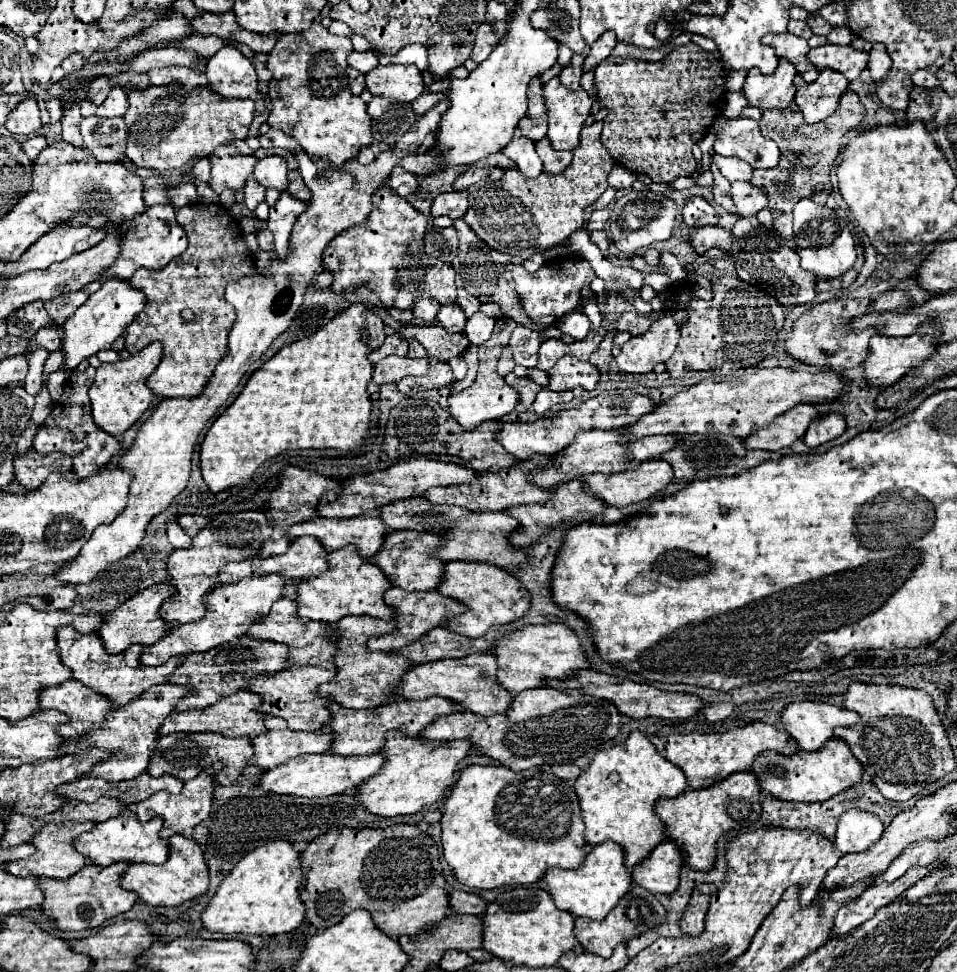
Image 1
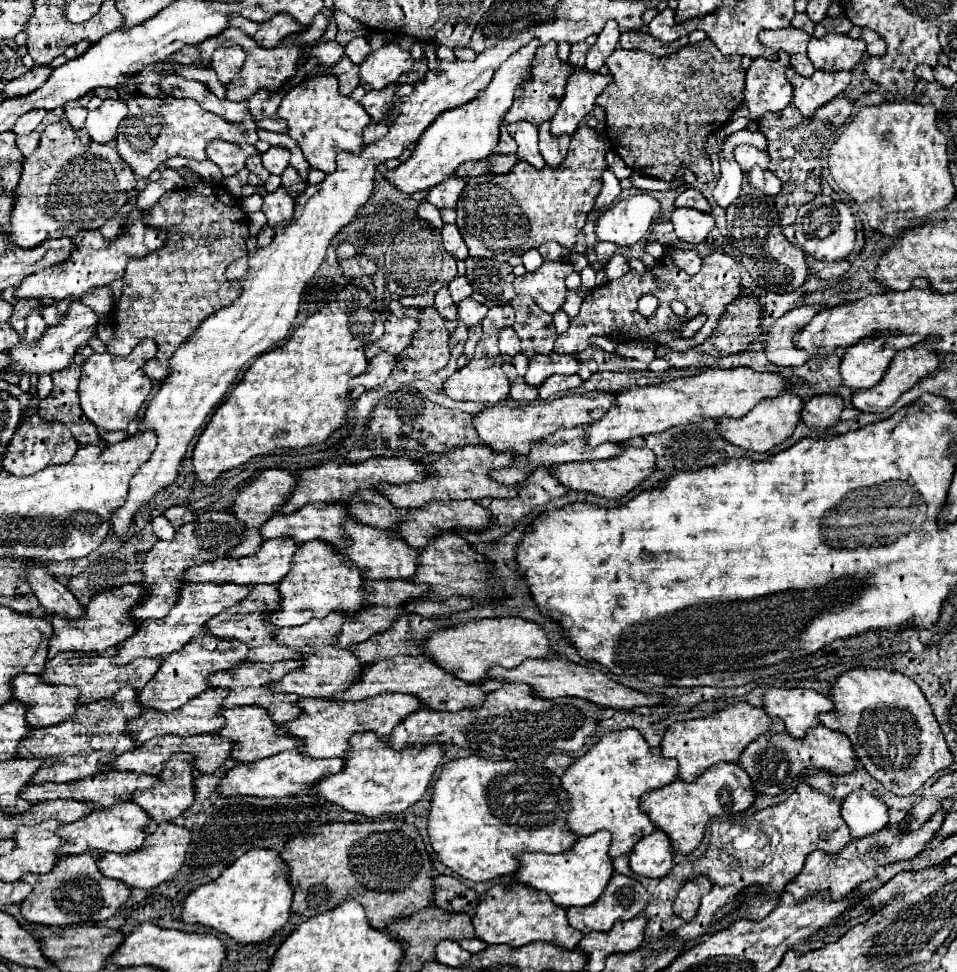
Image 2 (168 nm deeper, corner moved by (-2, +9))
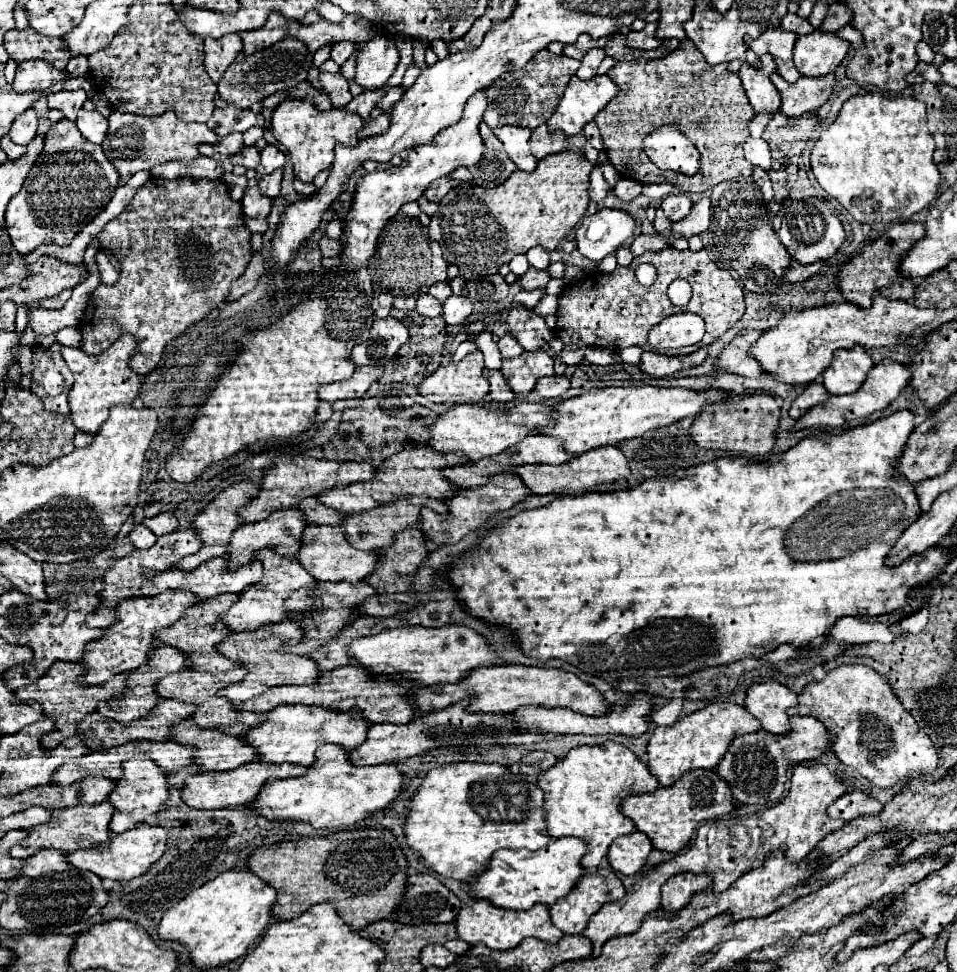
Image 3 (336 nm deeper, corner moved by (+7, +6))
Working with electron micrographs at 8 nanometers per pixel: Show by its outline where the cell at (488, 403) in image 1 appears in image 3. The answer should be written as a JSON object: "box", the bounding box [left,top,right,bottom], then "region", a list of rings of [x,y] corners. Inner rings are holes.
{"box":[418,349,490,403],"region":[[[476,349],[474,353],[466,355],[460,363],[438,367],[418,385],[418,391],[422,395],[432,393],[432,395],[466,397],[468,401],[478,403],[490,391],[490,383],[482,377],[482,369],[484,369],[482,351]]]}

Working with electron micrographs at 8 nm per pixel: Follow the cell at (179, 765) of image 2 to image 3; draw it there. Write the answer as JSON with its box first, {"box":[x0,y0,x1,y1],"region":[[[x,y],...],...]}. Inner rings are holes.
{"box":[110,759,168,833],"region":[[[126,759],[122,763],[124,777],[118,779],[116,789],[110,793],[110,803],[116,807],[114,819],[110,823],[112,833],[124,833],[140,823],[156,823],[158,811],[168,801],[168,775],[150,759]]]}

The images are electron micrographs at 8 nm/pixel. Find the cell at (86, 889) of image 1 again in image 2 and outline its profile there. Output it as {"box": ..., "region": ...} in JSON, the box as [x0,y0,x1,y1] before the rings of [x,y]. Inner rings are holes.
{"box":[21,852,129,926],"region":[[[83,852],[73,856],[61,856],[57,866],[47,874],[27,874],[21,880],[31,884],[31,894],[21,902],[21,914],[25,920],[43,926],[67,926],[67,924],[95,924],[111,918],[117,908],[129,898],[129,886],[121,880],[107,878],[97,868],[97,852]]]}

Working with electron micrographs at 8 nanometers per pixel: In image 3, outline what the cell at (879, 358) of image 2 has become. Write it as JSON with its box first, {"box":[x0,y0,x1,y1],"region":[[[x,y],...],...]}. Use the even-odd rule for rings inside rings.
{"box":[822,347,874,395],"region":[[[854,347],[850,351],[834,351],[830,367],[822,373],[824,387],[830,395],[846,395],[858,391],[872,371],[874,361],[864,347]]]}

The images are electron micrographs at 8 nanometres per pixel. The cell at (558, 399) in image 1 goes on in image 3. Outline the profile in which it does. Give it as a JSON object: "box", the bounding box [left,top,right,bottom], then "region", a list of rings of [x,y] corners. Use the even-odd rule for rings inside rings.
{"box":[534,377,570,399],"region":[[[542,377],[537,381],[534,390],[544,399],[556,398],[566,393],[570,389],[570,379],[568,377]]]}

